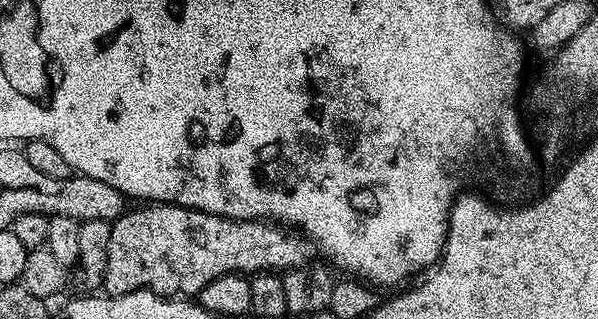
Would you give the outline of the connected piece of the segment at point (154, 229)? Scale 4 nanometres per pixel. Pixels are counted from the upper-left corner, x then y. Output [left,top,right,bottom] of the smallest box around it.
[103,204,315,298]

